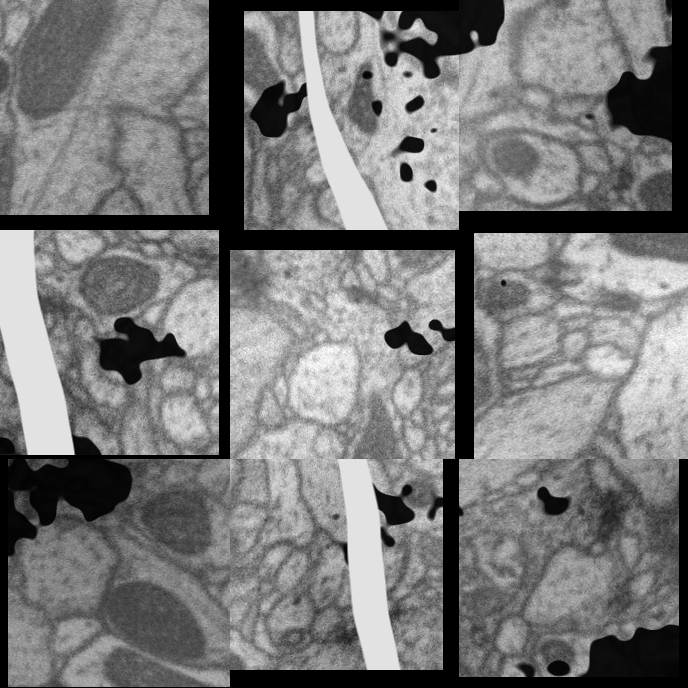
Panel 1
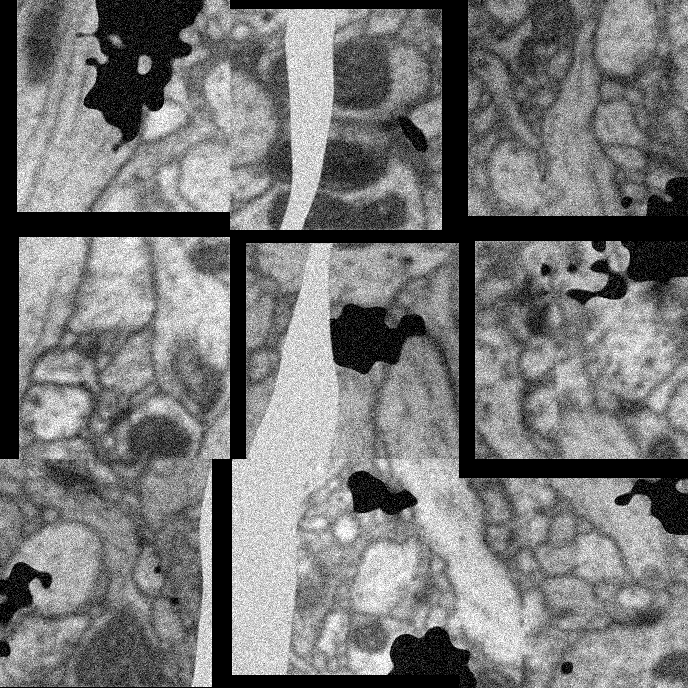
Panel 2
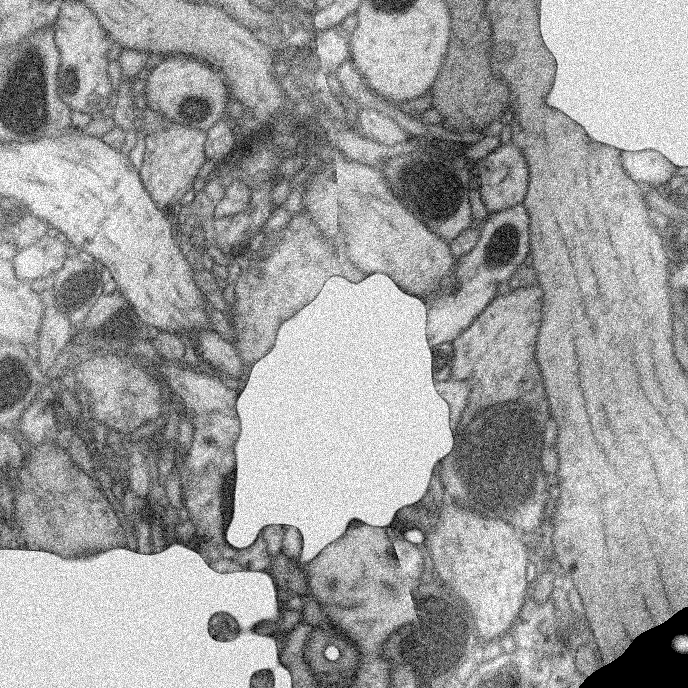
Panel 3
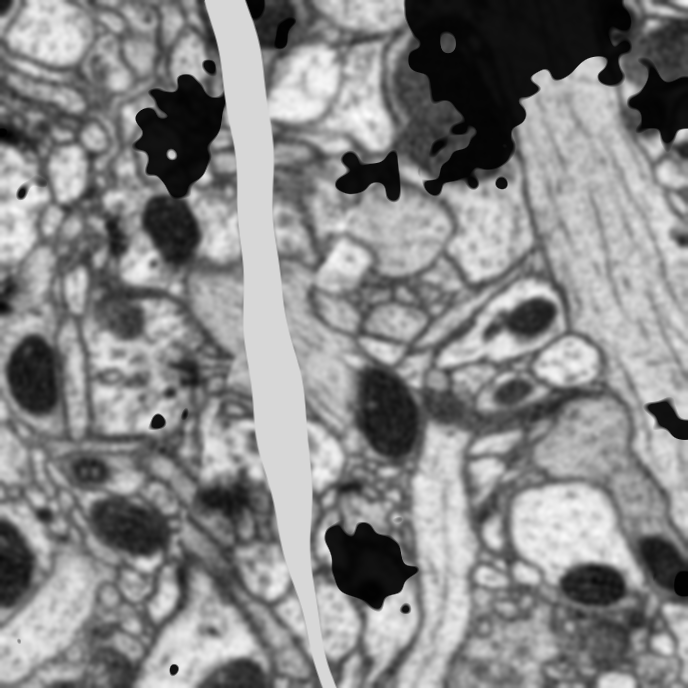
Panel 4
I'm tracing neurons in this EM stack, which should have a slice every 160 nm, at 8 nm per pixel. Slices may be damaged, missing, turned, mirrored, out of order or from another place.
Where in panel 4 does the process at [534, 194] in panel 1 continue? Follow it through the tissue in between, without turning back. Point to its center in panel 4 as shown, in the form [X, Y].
[569, 362]

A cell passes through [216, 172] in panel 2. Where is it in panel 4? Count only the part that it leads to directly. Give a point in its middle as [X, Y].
[408, 234]

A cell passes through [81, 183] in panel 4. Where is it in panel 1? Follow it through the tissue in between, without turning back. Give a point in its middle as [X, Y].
[182, 421]

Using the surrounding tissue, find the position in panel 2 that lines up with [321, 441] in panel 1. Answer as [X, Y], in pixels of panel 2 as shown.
[43, 627]

